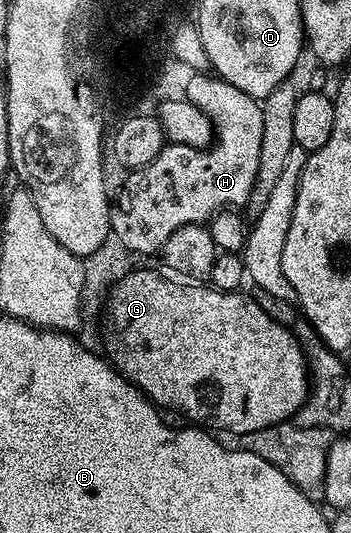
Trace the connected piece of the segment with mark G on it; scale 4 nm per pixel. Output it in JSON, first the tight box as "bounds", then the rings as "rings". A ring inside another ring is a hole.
{"bounds":[101,269,309,437],"rings":[[[132,269],[111,288],[101,316],[102,350],[107,362],[156,407],[180,411],[191,418],[188,420],[215,433],[228,431],[240,437],[288,422],[297,414],[308,396],[309,374],[306,357],[292,328],[273,321],[250,294],[216,291],[210,285],[176,281],[163,275]]]}

